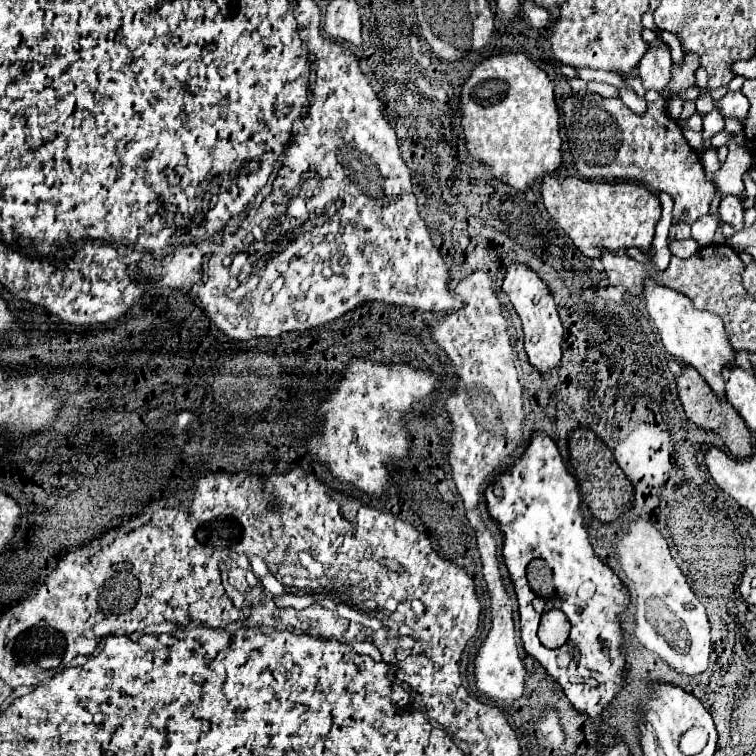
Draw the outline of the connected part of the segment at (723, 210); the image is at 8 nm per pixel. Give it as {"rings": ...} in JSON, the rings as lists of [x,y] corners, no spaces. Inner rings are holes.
{"rings":[[[725,195],[721,199],[719,213],[725,223],[731,223],[735,227],[735,231],[743,229],[743,205],[737,195]]]}

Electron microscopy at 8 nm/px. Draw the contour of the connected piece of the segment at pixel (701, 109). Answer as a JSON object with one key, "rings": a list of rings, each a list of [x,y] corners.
{"rings":[[[701,90],[698,99],[695,101],[696,103],[696,113],[707,113],[707,111],[711,111],[713,109],[713,105],[715,105],[715,101],[713,97],[711,97],[709,90]]]}

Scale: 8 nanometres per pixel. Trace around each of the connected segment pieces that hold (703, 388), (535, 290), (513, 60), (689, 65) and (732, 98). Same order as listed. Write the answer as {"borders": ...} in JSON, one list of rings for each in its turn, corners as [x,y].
{"borders":[[[[685,367],[683,373],[677,377],[677,387],[679,387],[679,399],[681,399],[681,403],[683,403],[683,409],[685,409],[687,417],[689,417],[697,427],[701,427],[701,429],[705,429],[705,431],[717,433],[717,435],[723,439],[725,447],[731,451],[733,457],[745,459],[747,455],[751,455],[751,451],[753,451],[753,435],[751,435],[751,431],[747,429],[745,421],[741,419],[741,415],[739,415],[727,401],[719,399],[719,397],[711,391],[711,387],[707,387],[707,383],[705,383],[705,379],[699,375],[699,371],[695,371],[693,367]]],[[[517,263],[517,265],[507,267],[507,275],[505,275],[505,281],[503,281],[503,291],[509,295],[515,311],[519,313],[519,317],[523,321],[525,351],[529,355],[531,365],[537,367],[539,373],[547,373],[551,369],[557,369],[561,365],[561,355],[563,355],[561,353],[563,325],[561,325],[553,295],[549,293],[547,285],[527,265]]],[[[505,55],[481,61],[463,85],[461,113],[469,153],[491,165],[497,179],[527,191],[541,175],[559,169],[561,131],[553,83],[529,57]]],[[[685,55],[681,65],[675,65],[673,69],[673,91],[681,91],[695,85],[695,69],[699,67],[699,59],[695,55]]],[[[729,91],[723,99],[717,101],[717,107],[723,111],[723,117],[733,117],[733,119],[739,119],[739,123],[743,125],[743,119],[747,117],[747,111],[749,111],[749,99],[737,91]]]]}

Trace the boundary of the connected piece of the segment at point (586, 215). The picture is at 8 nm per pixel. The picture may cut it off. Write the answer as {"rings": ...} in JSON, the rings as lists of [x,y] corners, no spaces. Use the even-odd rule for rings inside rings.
{"rings":[[[545,175],[541,193],[549,215],[587,257],[599,257],[603,249],[617,253],[631,247],[647,253],[655,235],[655,225],[661,219],[659,197],[637,183],[603,183],[579,177],[559,179]]]}

